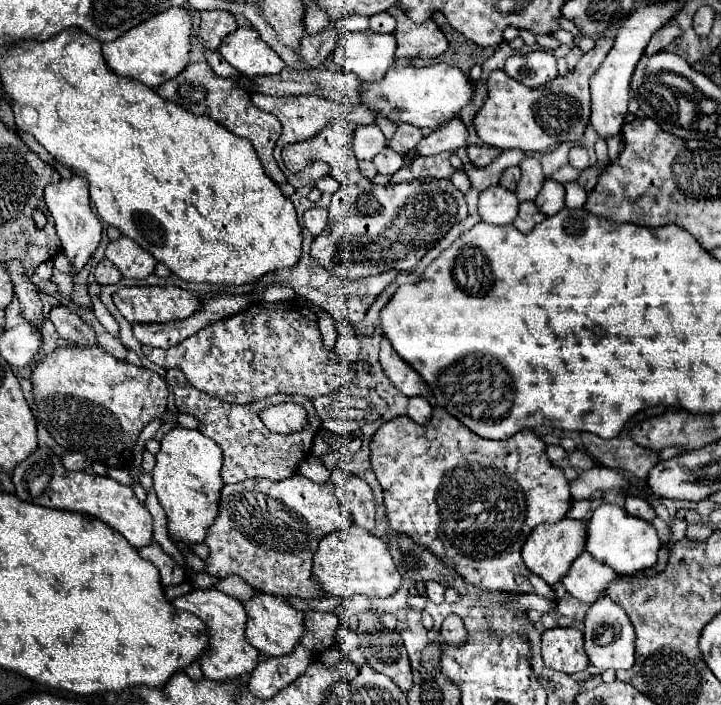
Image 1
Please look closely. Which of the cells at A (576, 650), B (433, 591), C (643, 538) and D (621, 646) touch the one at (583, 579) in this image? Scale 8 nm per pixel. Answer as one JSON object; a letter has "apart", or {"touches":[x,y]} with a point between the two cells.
{"A":"apart","B":"apart","C":{"touches":[603,562]},"D":{"touches":[597,599]}}

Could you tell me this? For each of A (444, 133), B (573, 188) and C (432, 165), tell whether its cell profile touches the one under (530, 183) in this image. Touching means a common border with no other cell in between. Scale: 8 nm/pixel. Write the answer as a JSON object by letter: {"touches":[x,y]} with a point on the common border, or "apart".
{"A":"apart","B":"apart","C":"apart"}

